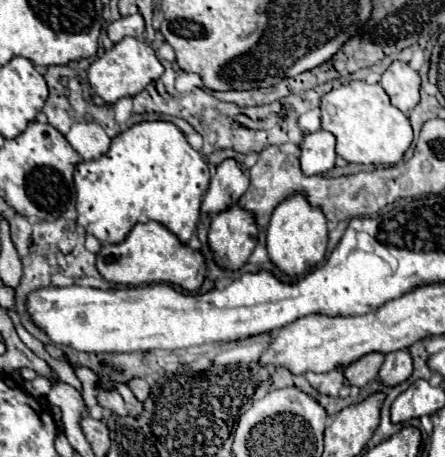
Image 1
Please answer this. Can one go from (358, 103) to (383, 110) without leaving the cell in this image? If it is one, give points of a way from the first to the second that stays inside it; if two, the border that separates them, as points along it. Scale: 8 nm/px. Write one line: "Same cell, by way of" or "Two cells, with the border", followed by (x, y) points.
Same cell, by way of (370, 111)

